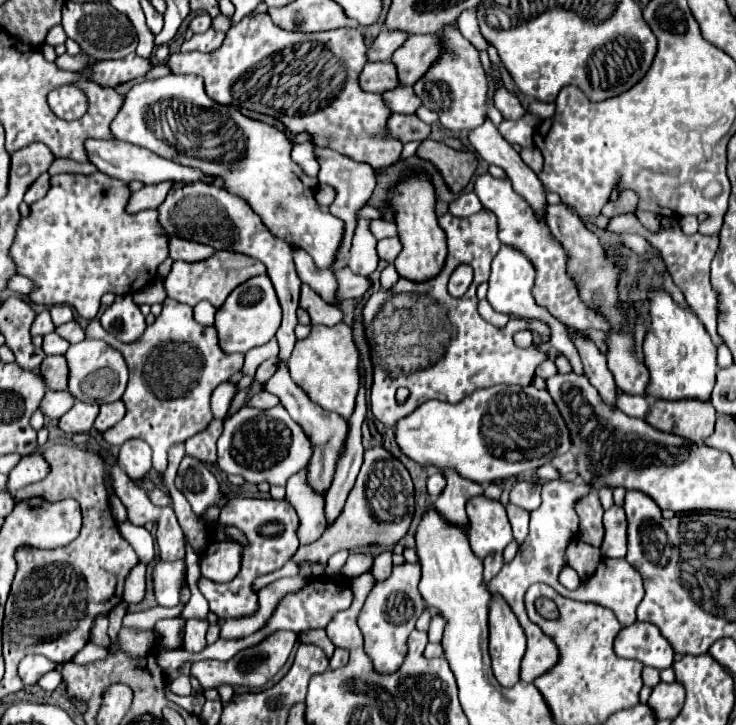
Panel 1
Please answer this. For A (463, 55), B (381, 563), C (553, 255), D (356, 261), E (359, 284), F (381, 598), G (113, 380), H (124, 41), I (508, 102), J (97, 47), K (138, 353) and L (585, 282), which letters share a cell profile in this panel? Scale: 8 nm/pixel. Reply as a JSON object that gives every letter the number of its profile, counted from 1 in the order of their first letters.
{"A":1,"B":2,"C":3,"D":4,"E":5,"F":6,"G":7,"H":8,"I":9,"J":8,"K":10,"L":11}

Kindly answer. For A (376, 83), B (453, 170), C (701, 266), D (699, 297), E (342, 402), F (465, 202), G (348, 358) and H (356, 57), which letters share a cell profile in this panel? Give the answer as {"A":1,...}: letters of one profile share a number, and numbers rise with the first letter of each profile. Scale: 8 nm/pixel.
{"A":1,"B":2,"C":3,"D":3,"E":4,"F":5,"G":4,"H":6}

